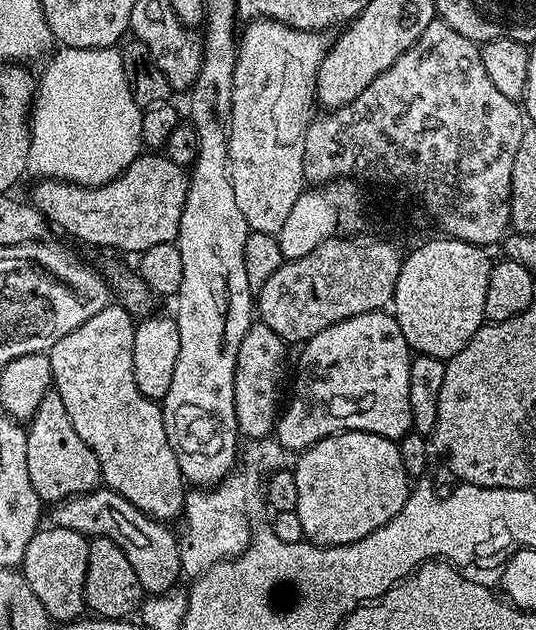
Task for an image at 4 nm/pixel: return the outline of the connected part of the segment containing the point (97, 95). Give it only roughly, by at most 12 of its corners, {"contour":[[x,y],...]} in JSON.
{"contour":[[119,48],[39,74],[27,172],[91,187],[142,152]]}

